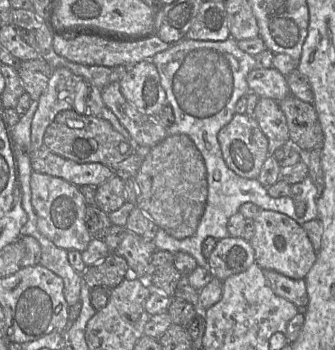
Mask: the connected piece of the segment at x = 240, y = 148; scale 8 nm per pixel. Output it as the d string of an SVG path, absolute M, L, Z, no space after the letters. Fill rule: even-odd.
M235 113L231 121L218 132L218 141L227 166L245 178L257 178L269 156L268 139L253 116Z

